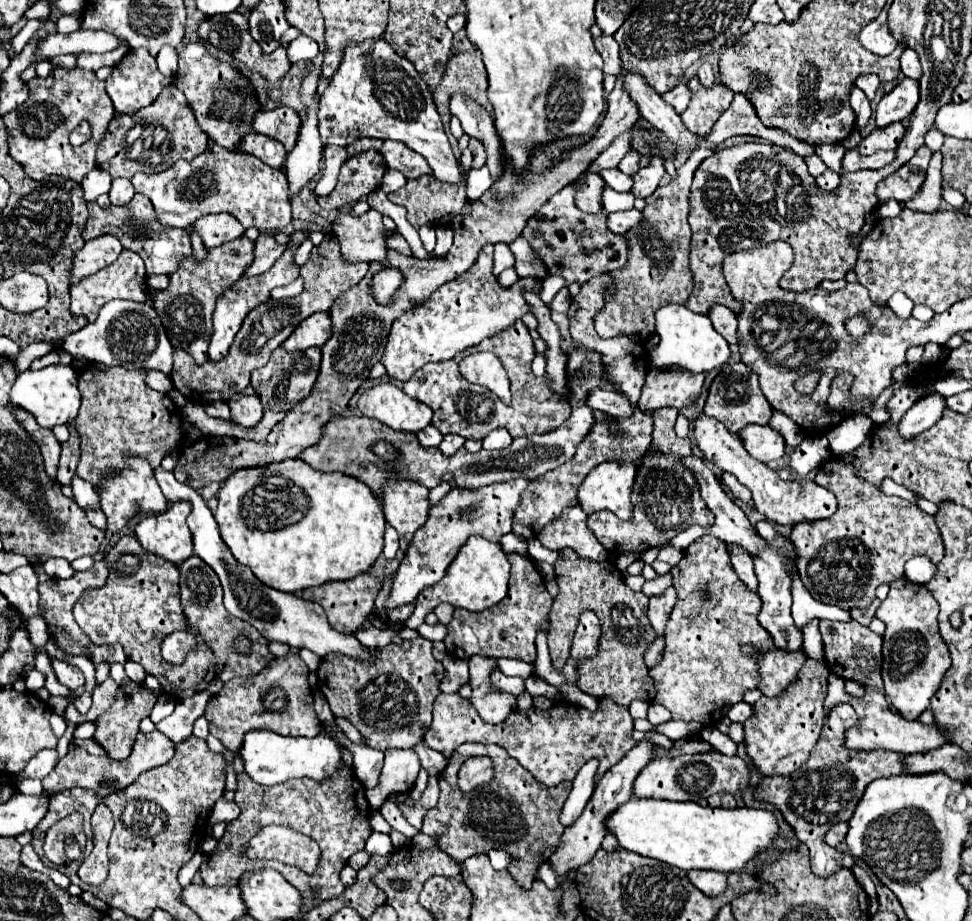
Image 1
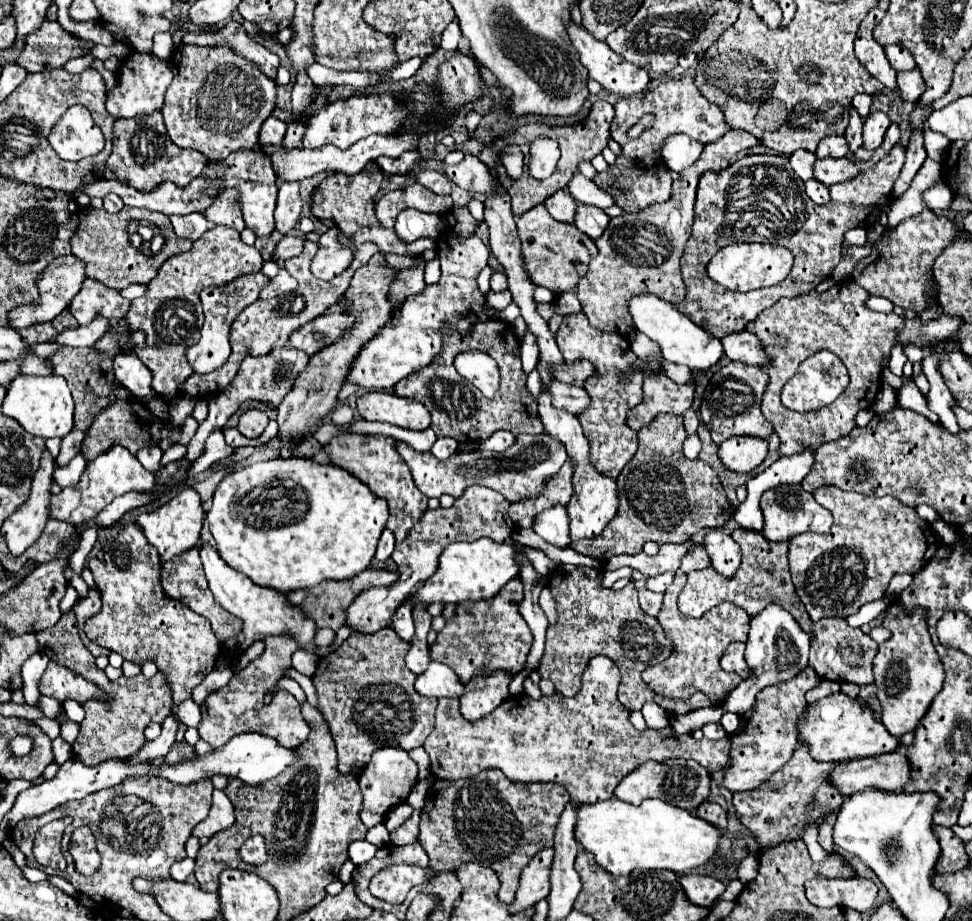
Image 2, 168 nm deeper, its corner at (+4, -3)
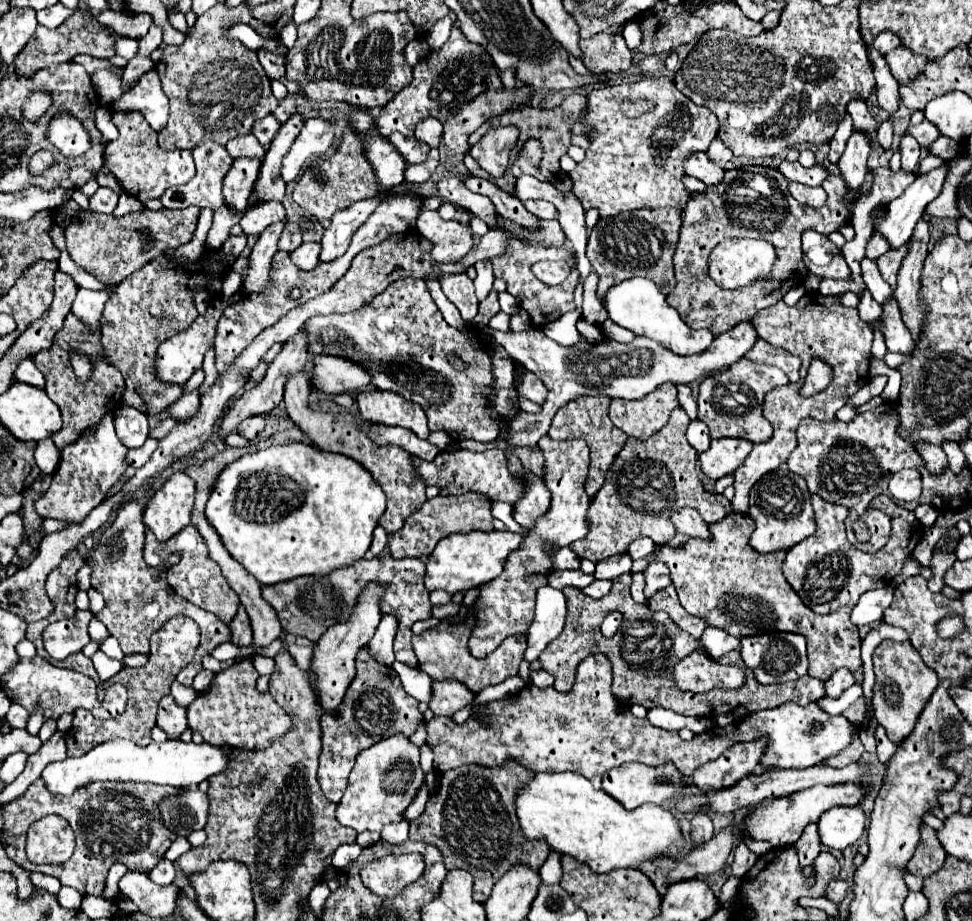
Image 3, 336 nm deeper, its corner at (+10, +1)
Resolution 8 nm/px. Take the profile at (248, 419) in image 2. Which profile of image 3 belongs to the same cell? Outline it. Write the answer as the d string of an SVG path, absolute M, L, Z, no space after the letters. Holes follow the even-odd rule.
M256 416L256 418L248 418L240 424L238 434L248 438L248 440L256 440L264 430L264 416Z

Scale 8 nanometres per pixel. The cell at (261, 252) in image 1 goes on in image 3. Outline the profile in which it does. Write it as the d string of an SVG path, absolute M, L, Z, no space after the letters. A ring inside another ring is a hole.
M286 222L284 226L284 232L280 236L280 242L278 242L278 248L280 250L286 250L286 252L292 252L296 250L298 246L302 244L302 226L298 222Z

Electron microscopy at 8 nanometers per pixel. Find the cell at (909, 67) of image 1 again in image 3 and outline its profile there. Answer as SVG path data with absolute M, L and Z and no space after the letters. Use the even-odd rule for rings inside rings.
M884 30L882 34L878 34L876 38L874 38L874 42L872 42L872 48L876 48L878 52L882 52L882 54L888 54L888 52L892 52L894 48L900 48L902 44L900 44L900 38L894 34L894 32L888 32L888 30Z

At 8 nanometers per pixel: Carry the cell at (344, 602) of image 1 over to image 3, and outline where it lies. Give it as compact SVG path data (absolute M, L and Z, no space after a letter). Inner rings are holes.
M380 556L380 558L360 558L350 566L342 566L326 576L300 576L296 580L278 582L272 586L262 586L262 598L276 610L282 628L288 634L304 636L312 642L316 642L330 626L338 622L346 622L358 602L358 596L364 592L364 588L370 582L387 586L386 594L380 599L379 606L382 614L392 614L398 620L398 632L394 638L394 654L396 660L418 666L418 658L412 650L410 638L410 626L416 620L432 618L432 604L428 600L428 590L424 588L424 574L426 566L420 558L404 558L396 560L392 556Z

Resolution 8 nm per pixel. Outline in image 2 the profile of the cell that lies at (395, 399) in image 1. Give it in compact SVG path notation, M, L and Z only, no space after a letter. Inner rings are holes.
M370 390L358 398L358 412L364 420L388 422L408 430L426 430L430 412L416 400L400 398L392 392Z

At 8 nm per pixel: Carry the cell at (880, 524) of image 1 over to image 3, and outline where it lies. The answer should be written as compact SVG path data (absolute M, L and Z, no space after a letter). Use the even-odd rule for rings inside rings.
M812 496L812 506L816 512L816 532L796 548L788 550L782 570L794 592L816 614L828 614L840 606L856 606L864 592L888 586L890 580L900 574L906 556L912 554L916 542L924 534L924 528L916 520L914 512L896 506L896 514L890 516L892 534L888 544L876 554L866 554L856 550L846 540L844 518L848 516L848 510L844 510L844 506L824 502L820 496Z

